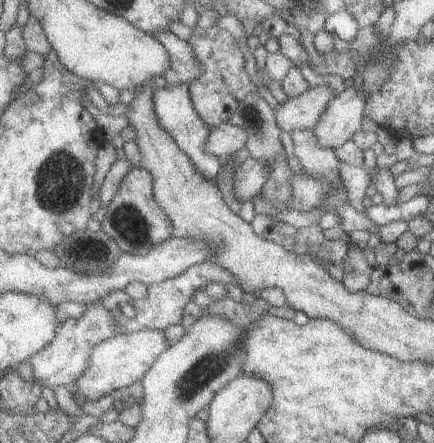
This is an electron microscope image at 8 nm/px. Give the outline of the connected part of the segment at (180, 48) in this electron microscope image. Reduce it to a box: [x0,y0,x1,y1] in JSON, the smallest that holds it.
[152,29,202,85]

